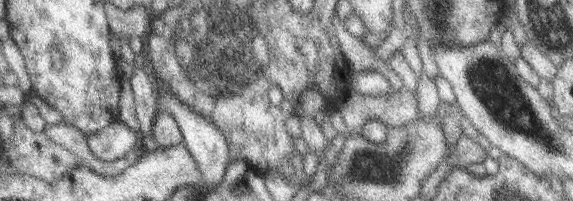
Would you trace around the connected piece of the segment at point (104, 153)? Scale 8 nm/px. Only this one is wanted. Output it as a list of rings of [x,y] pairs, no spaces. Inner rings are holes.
[[[118,120],[99,133],[89,135],[87,142],[93,156],[101,162],[115,162],[140,148],[137,134]]]

